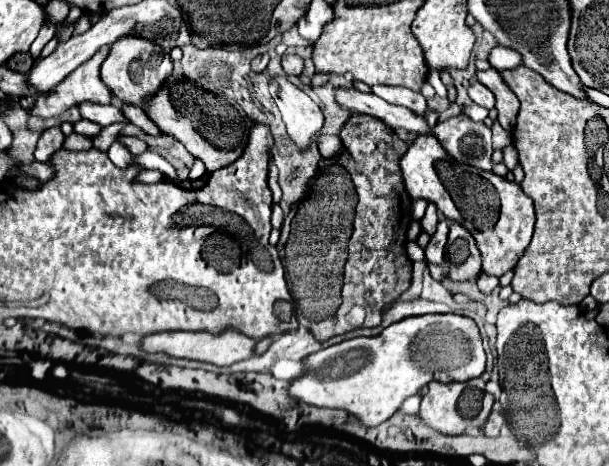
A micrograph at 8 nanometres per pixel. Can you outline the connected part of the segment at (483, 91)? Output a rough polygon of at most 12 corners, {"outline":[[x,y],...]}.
{"outline":[[481,82],[469,86],[469,96],[479,106],[495,106],[495,94]]}

